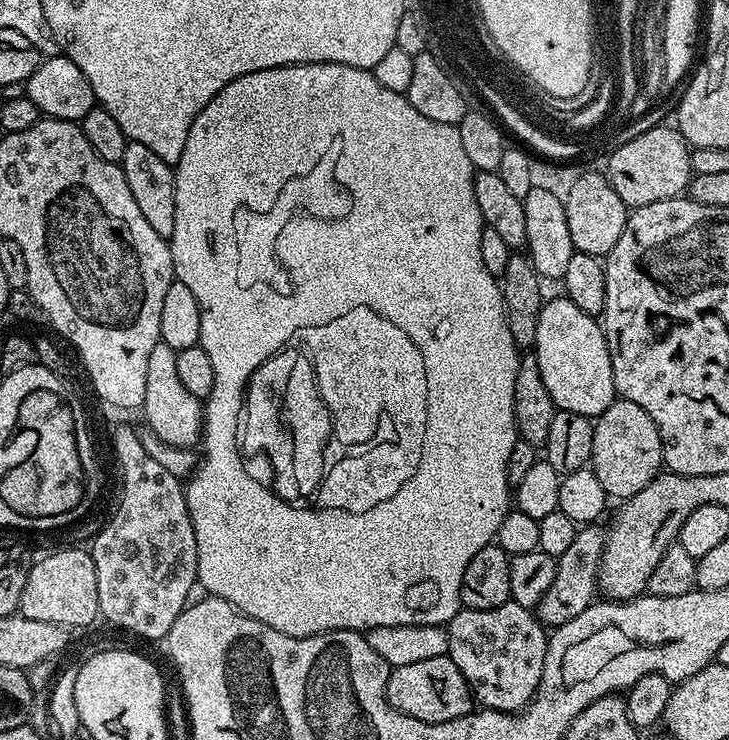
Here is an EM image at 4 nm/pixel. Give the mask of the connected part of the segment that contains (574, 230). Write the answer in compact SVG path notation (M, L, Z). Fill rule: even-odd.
M585 170L578 182L571 187L568 196L563 197L563 202L575 251L607 257L608 252L614 250L614 242L622 238L622 230L630 215L630 209L622 202L622 198L614 194L614 186L610 186L607 175L603 171Z

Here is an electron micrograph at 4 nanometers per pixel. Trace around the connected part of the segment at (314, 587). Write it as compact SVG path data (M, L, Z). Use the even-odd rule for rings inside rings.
M287 64L281 68L267 68L258 70L254 74L246 74L242 78L234 78L192 120L190 134L186 134L186 146L182 150L182 158L174 165L176 173L176 189L174 190L174 234L170 238L170 247L172 249L172 270L175 279L182 282L182 286L187 286L194 294L194 299L198 301L198 314L202 314L202 330L200 331L200 342L198 347L206 350L206 355L210 358L210 366L214 366L214 390L210 390L207 400L203 401L204 409L204 430L202 433L202 445L204 444L204 461L199 461L198 467L192 472L190 479L186 484L184 497L186 506L190 510L190 522L194 526L194 538L198 542L198 574L196 575L199 587L207 595L217 596L226 602L230 602L239 610L244 612L250 618L270 626L270 630L278 630L282 634L291 636L313 636L319 632L333 632L334 630L350 630L351 632L367 633L370 628L378 626L428 626L439 624L447 625L449 620L454 618L454 614L460 611L462 605L460 602L460 591L462 590L462 574L466 574L466 566L470 566L470 558L478 554L488 544L493 543L496 539L498 526L502 526L502 518L510 510L510 485L508 483L508 463L510 454L514 450L518 433L516 431L516 419L514 418L514 378L518 374L521 353L516 346L516 339L510 334L510 326L506 322L504 313L504 295L500 293L500 280L486 270L486 265L482 263L482 230L485 228L484 215L482 210L478 210L478 198L474 198L474 178L476 172L473 169L470 157L466 154L465 148L462 147L462 134L459 127L455 124L446 122L433 122L431 118L425 118L424 115L418 114L414 106L410 106L407 95L403 92L386 90L378 78L367 68L355 68L345 64ZM384 286L384 304L412 304L412 308L420 308L422 326L420 332L422 338L415 343L408 335L392 320L378 314L375 310L353 309L350 310L350 300L368 300L368 296ZM322 306L332 306L336 310L337 318L330 326L326 328L314 328L306 330L304 338L310 344L316 360L316 368L320 374L322 390L324 396L328 398L328 404L336 416L336 420L312 420L312 392L300 392L304 388L304 372L308 372L308 360L300 360L296 352L300 352L300 328L292 328L292 324L308 324L308 318L316 318L318 308ZM284 352L292 352L288 360L284 360ZM268 360L276 360L268 372L280 372L284 376L284 384L280 388L264 388L260 396L256 396L256 372L268 364ZM337 431L340 438L340 446L336 440L332 440L332 432ZM336 448L346 456L346 460L340 464L340 470L332 472L332 456L336 456ZM236 460L244 460L244 468L252 472L248 480L240 476L240 464ZM320 508L350 508L350 510L360 510L363 512L360 516L340 516L340 512L320 512Z

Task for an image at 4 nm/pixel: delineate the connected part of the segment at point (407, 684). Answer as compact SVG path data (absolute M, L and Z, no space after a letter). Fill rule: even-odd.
M448 655L426 658L423 662L413 662L391 669L386 682L386 698L388 705L394 710L405 712L410 718L418 718L422 722L430 722L431 724L457 720L468 715L474 708L474 697L470 686L466 682L466 678L462 678L462 670L458 670L458 666L454 666L454 662Z

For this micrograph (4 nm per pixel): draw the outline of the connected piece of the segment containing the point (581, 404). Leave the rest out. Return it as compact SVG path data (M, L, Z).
M557 296L557 300L545 302L538 314L534 355L538 370L542 370L542 382L546 382L546 390L550 390L550 398L559 411L589 418L601 416L617 399L610 350L601 321L586 314L586 310L578 310L567 296Z

